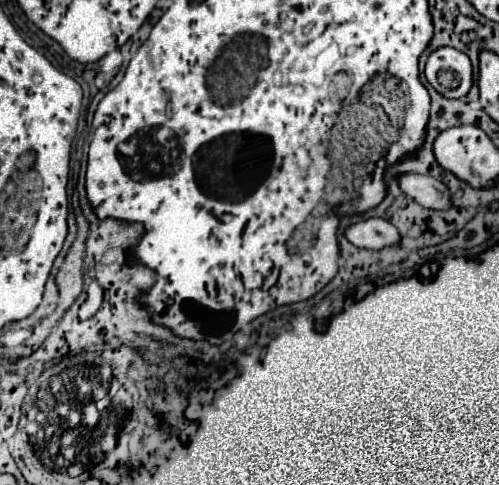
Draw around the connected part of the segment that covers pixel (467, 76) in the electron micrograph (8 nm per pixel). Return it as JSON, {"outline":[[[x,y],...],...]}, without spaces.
{"outline":[[[441,47],[431,53],[425,67],[427,81],[447,99],[461,99],[473,85],[473,65],[463,51]]]}

